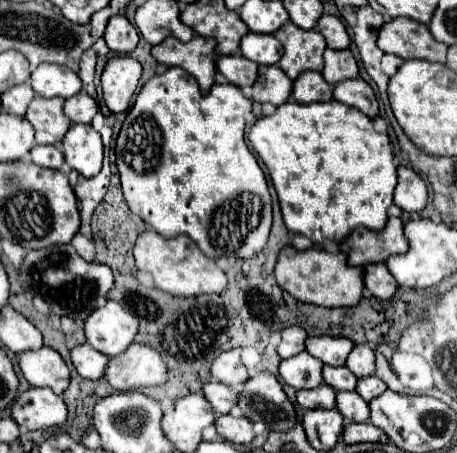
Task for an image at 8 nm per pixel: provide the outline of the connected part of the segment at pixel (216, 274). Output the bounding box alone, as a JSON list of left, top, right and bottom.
[133,230,227,296]

